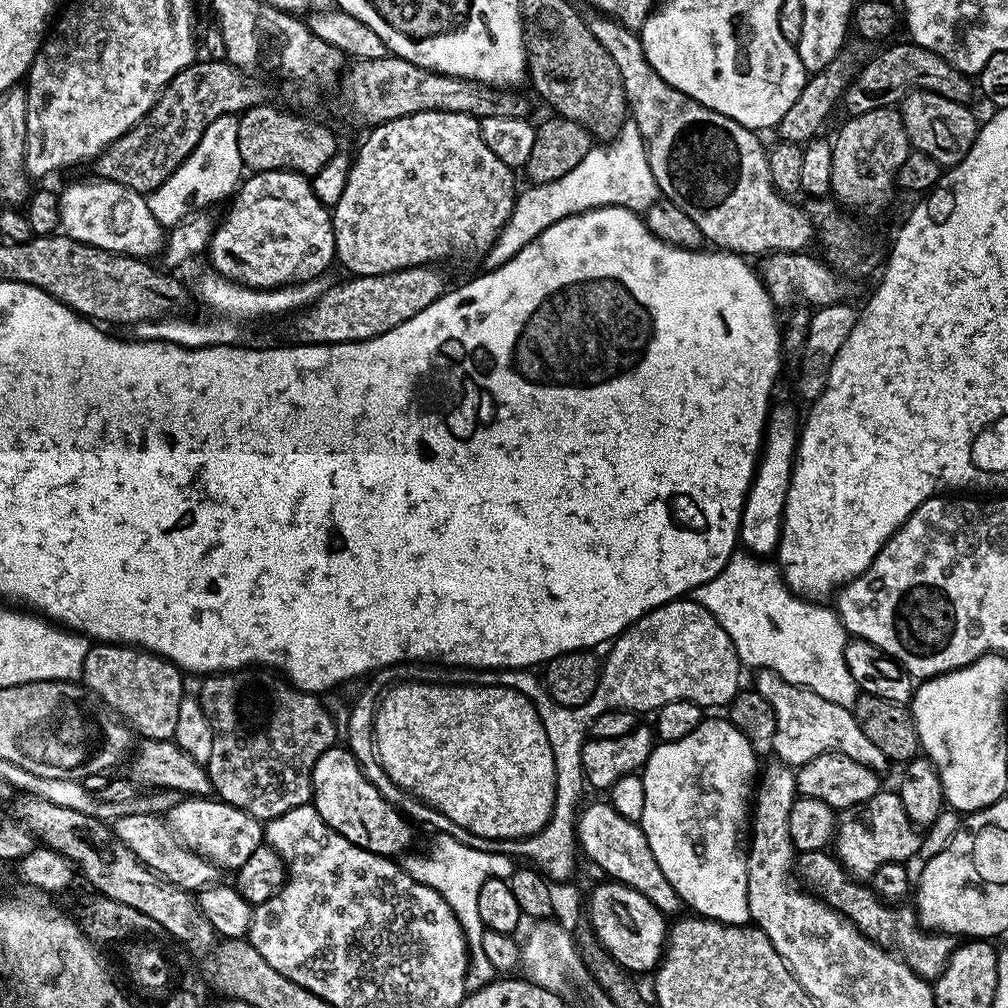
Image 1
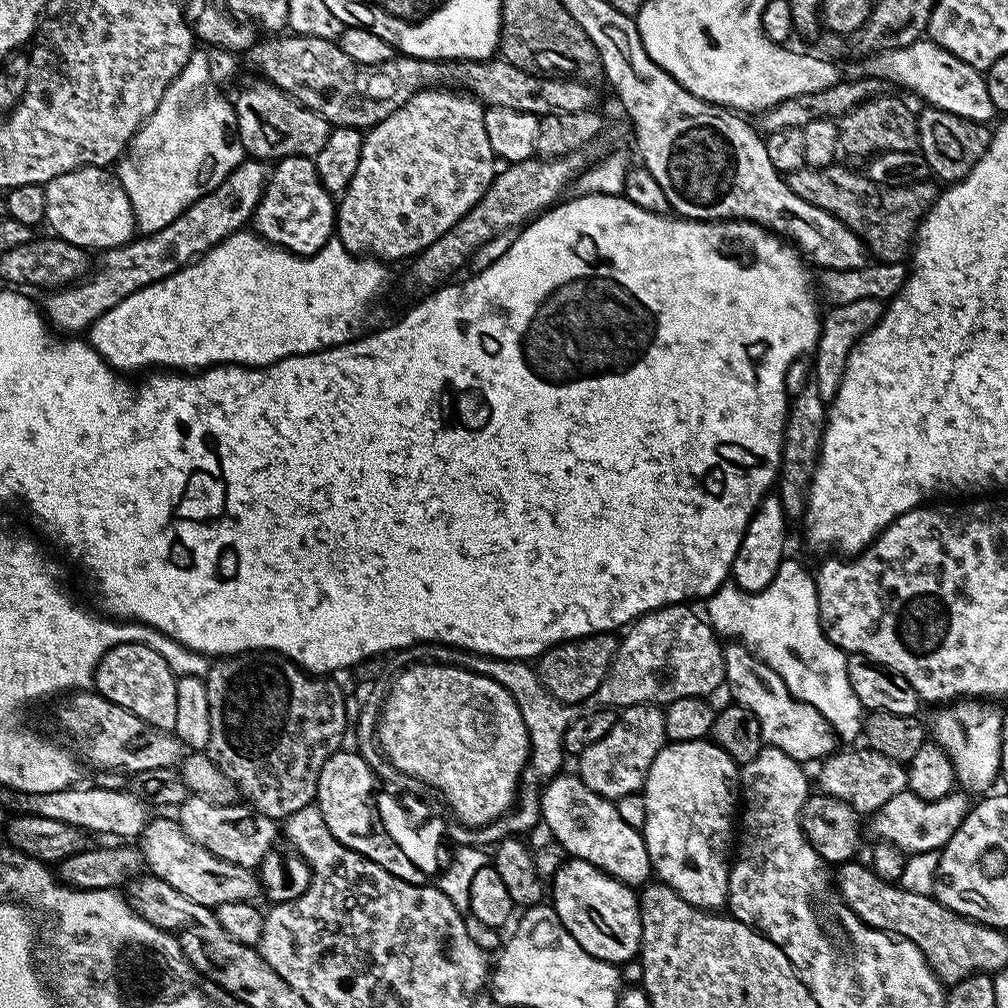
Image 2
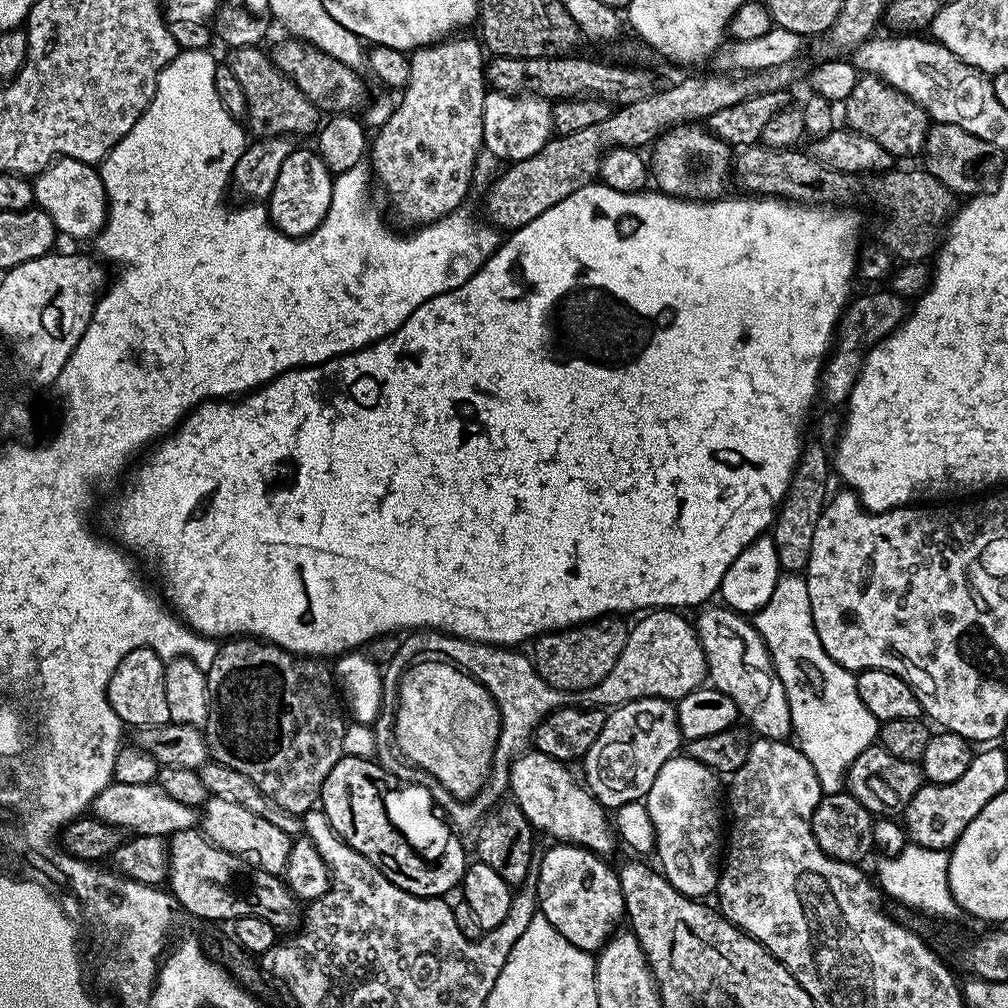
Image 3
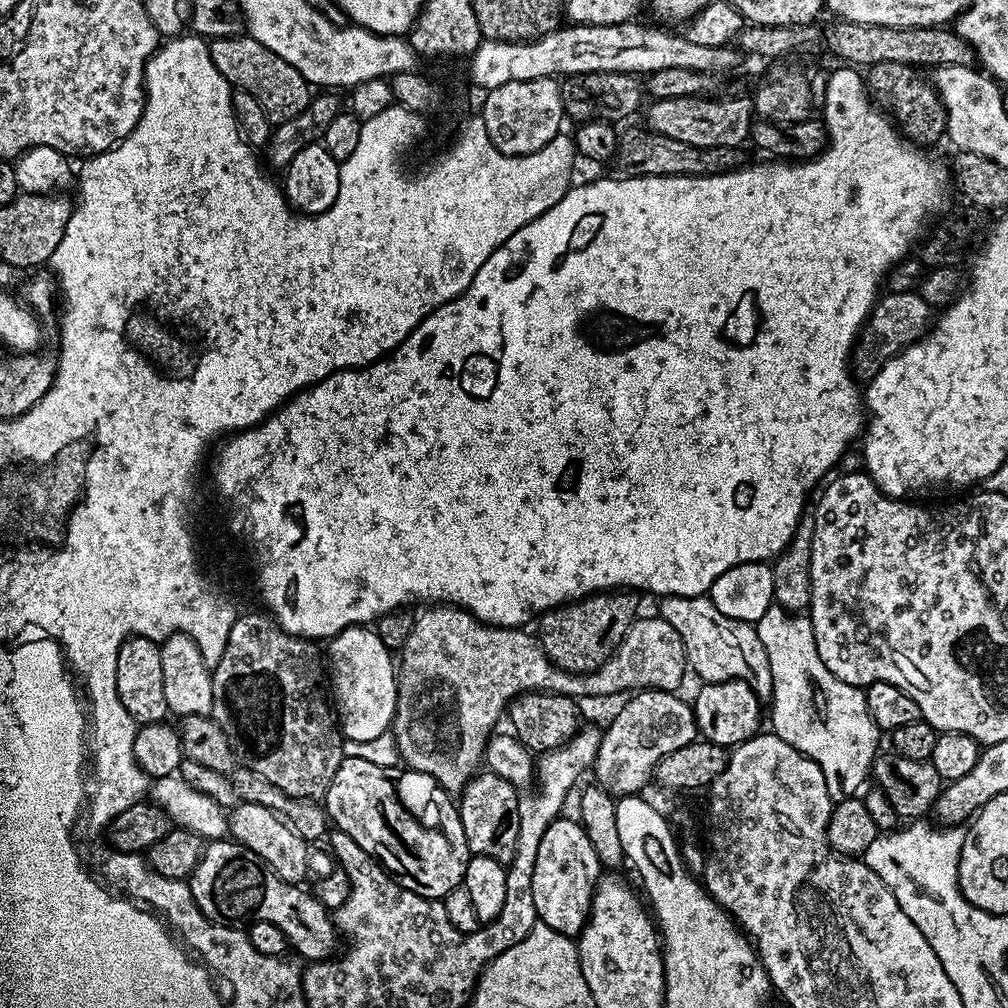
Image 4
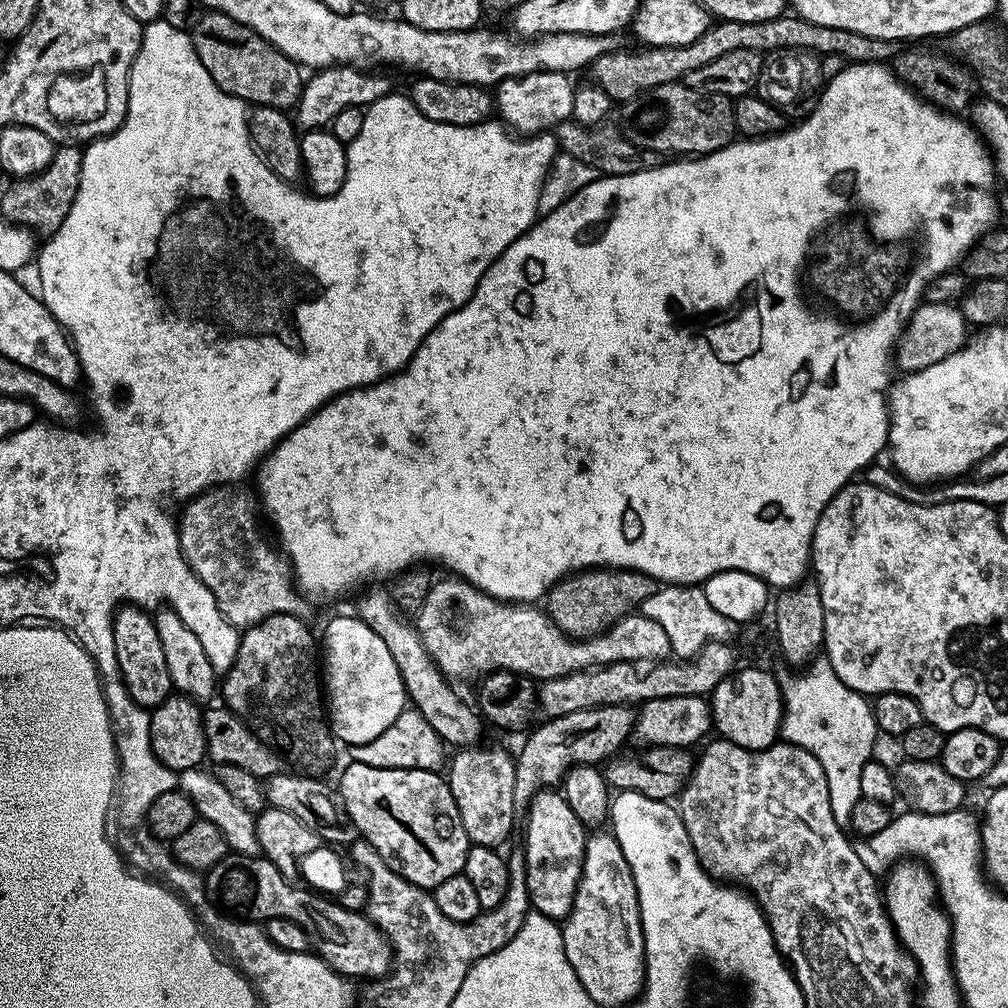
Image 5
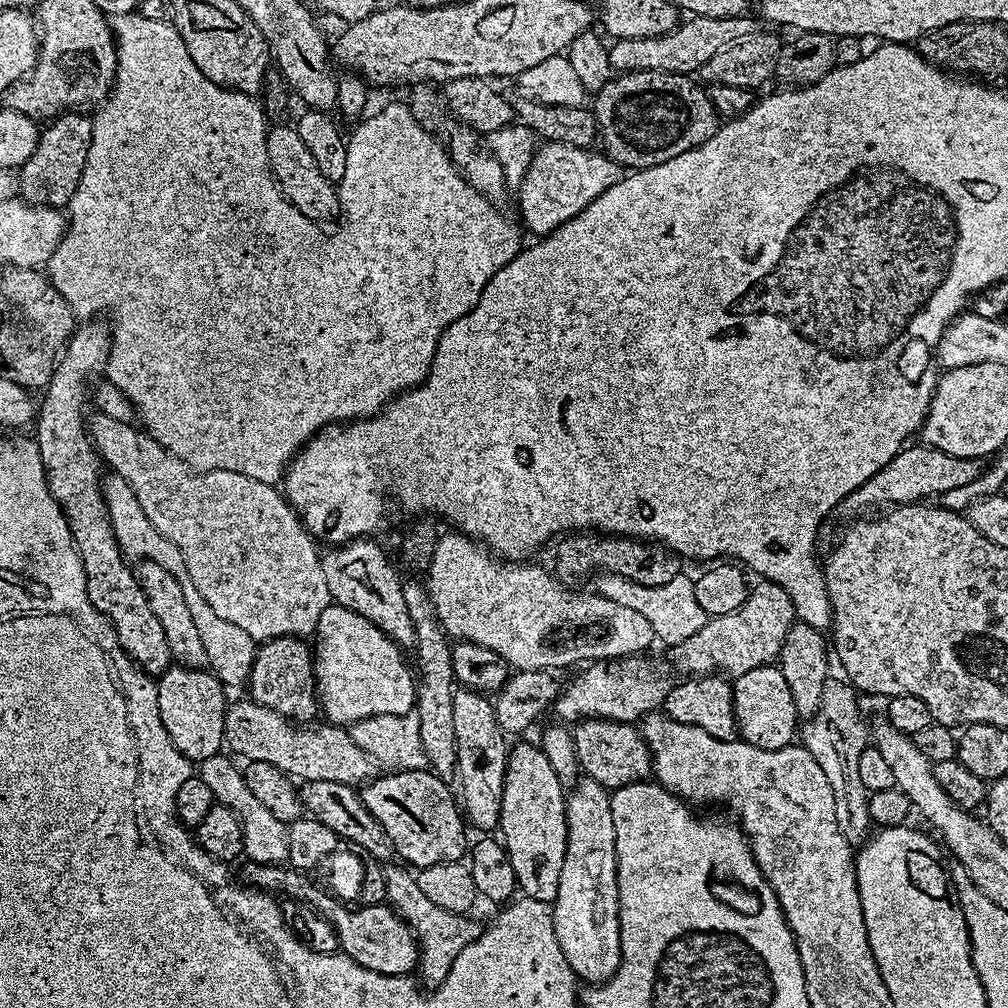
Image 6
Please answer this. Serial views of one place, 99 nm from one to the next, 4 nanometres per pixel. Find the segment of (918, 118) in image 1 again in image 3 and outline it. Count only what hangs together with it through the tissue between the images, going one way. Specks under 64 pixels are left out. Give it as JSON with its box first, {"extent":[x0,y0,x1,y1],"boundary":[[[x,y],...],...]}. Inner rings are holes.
{"extent":[922,123,1006,198],"boundary":[[[933,123],[928,130],[922,161],[926,171],[938,178],[938,182],[942,182],[953,194],[971,198],[981,192],[991,192],[1000,185],[1000,172],[1006,167],[1004,156],[1001,149],[962,130],[962,126]]]}

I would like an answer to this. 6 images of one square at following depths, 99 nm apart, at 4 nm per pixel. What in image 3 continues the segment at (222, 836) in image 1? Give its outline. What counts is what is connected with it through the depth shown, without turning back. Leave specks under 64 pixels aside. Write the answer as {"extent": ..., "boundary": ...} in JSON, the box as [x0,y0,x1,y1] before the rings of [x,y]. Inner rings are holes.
{"extent":[198,796,293,876],"boundary":[[[209,796],[208,801],[202,806],[198,828],[214,846],[230,854],[238,854],[243,860],[257,864],[259,868],[270,874],[280,876],[286,870],[293,837],[278,830],[278,826],[266,822],[266,818],[260,818],[258,814],[253,814],[251,810],[246,810],[235,802],[225,802],[223,798]]]}

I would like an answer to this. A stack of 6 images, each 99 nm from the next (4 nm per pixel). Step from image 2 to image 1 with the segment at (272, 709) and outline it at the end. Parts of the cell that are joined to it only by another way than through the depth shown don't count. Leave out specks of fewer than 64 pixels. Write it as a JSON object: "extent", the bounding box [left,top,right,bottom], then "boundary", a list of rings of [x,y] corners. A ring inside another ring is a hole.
{"extent":[199,666,337,822],"boundary":[[[249,666],[234,672],[217,672],[208,674],[203,677],[204,685],[199,697],[202,710],[206,710],[208,720],[212,723],[214,730],[214,750],[210,750],[210,758],[206,765],[208,777],[212,783],[213,793],[224,803],[234,806],[238,810],[242,810],[246,814],[250,814],[256,820],[267,822],[278,818],[282,814],[286,814],[286,810],[295,810],[298,806],[309,803],[312,799],[312,775],[314,774],[314,766],[318,762],[318,758],[322,758],[322,754],[326,754],[326,750],[330,750],[337,743],[336,740],[336,722],[337,717],[330,711],[329,705],[323,704],[321,697],[314,692],[304,692],[297,688],[294,684],[289,684],[285,677],[277,674],[275,671],[269,670],[263,666]]]}

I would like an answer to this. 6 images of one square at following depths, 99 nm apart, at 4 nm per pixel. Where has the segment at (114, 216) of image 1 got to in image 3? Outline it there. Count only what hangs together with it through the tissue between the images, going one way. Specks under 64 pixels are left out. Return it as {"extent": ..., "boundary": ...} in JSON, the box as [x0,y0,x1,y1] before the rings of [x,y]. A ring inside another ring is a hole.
{"extent":[35,158,108,240],"boundary":[[[57,158],[35,177],[36,203],[35,207],[42,209],[54,222],[57,233],[73,236],[76,240],[96,237],[108,221],[108,195],[99,171],[91,164],[83,164],[74,158]]]}

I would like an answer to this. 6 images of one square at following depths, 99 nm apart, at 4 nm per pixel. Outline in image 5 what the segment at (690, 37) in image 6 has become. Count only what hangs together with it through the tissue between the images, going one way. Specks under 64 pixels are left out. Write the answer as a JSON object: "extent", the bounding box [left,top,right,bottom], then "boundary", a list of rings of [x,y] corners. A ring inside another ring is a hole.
{"extent":[590,14,898,102],"boundary":[[[785,14],[766,22],[721,20],[713,23],[712,27],[706,30],[706,34],[702,34],[702,38],[690,42],[690,46],[640,46],[637,47],[637,52],[621,50],[602,54],[602,58],[598,58],[590,66],[590,80],[600,87],[612,102],[623,102],[632,100],[646,90],[654,90],[654,86],[683,81],[684,76],[690,74],[690,70],[698,70],[698,66],[706,66],[706,62],[714,62],[714,58],[722,58],[722,54],[731,54],[734,50],[754,50],[761,54],[771,54],[774,50],[791,48],[805,48],[819,57],[842,54],[842,58],[846,58],[853,65],[861,66],[891,61],[898,51],[898,44],[895,40],[854,34],[854,30],[818,26],[795,14]]]}

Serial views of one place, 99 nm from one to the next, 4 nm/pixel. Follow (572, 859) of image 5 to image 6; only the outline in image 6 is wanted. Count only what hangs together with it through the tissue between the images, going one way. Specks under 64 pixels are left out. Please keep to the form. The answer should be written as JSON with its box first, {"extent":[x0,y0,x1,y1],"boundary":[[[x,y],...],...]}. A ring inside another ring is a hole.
{"extent":[498,743,566,902],"boundary":[[[535,743],[513,747],[502,772],[498,836],[508,852],[516,883],[524,896],[549,902],[556,899],[558,874],[562,874],[562,858],[566,858],[565,803],[565,789],[546,754]]]}

